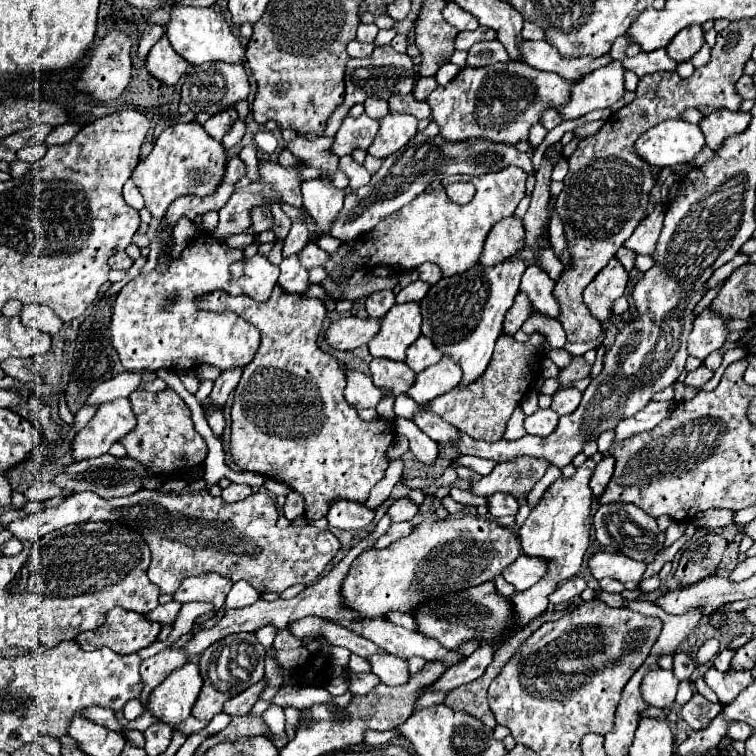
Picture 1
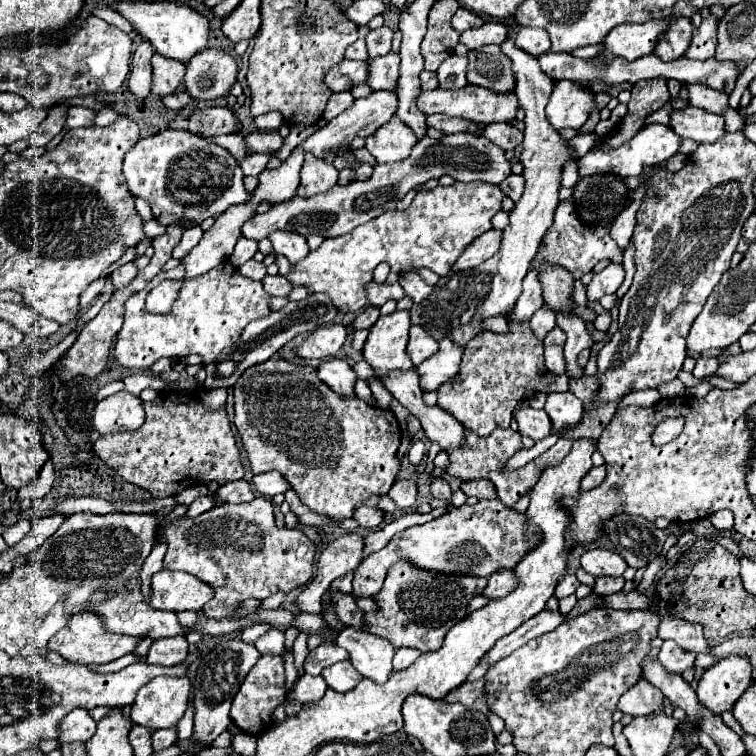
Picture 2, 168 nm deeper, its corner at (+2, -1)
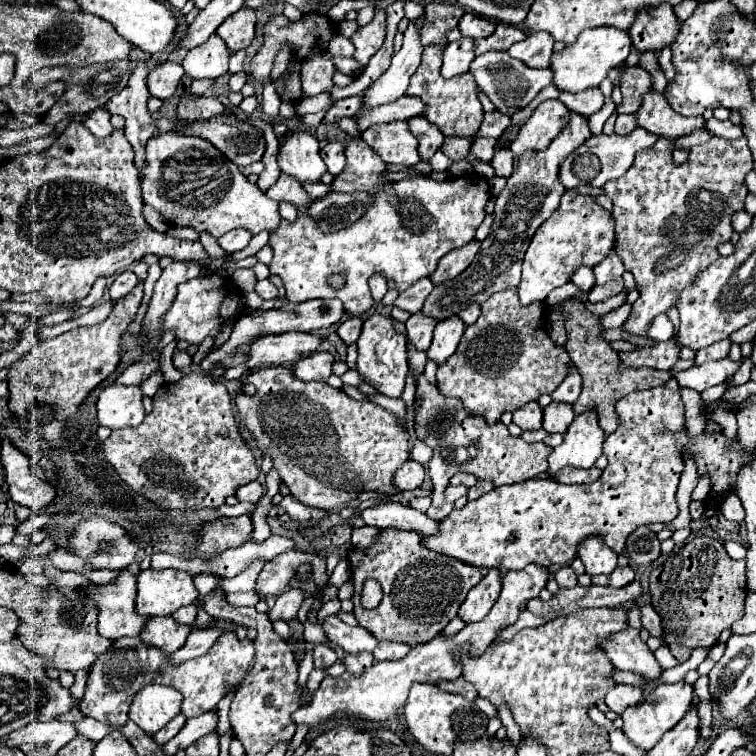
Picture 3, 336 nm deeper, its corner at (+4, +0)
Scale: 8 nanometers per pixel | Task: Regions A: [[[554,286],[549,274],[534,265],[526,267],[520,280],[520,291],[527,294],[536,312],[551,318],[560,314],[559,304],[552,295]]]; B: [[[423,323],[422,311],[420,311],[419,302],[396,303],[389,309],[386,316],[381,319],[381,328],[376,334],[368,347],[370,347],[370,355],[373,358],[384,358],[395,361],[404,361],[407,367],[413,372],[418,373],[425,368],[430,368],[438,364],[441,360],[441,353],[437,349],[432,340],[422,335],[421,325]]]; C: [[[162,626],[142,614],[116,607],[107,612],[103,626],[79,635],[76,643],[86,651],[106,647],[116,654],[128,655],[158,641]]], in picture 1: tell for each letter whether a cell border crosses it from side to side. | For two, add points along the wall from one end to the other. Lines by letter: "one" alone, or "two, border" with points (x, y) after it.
A: one
B: two, border (422, 335), (405, 351), (404, 361)
C: one

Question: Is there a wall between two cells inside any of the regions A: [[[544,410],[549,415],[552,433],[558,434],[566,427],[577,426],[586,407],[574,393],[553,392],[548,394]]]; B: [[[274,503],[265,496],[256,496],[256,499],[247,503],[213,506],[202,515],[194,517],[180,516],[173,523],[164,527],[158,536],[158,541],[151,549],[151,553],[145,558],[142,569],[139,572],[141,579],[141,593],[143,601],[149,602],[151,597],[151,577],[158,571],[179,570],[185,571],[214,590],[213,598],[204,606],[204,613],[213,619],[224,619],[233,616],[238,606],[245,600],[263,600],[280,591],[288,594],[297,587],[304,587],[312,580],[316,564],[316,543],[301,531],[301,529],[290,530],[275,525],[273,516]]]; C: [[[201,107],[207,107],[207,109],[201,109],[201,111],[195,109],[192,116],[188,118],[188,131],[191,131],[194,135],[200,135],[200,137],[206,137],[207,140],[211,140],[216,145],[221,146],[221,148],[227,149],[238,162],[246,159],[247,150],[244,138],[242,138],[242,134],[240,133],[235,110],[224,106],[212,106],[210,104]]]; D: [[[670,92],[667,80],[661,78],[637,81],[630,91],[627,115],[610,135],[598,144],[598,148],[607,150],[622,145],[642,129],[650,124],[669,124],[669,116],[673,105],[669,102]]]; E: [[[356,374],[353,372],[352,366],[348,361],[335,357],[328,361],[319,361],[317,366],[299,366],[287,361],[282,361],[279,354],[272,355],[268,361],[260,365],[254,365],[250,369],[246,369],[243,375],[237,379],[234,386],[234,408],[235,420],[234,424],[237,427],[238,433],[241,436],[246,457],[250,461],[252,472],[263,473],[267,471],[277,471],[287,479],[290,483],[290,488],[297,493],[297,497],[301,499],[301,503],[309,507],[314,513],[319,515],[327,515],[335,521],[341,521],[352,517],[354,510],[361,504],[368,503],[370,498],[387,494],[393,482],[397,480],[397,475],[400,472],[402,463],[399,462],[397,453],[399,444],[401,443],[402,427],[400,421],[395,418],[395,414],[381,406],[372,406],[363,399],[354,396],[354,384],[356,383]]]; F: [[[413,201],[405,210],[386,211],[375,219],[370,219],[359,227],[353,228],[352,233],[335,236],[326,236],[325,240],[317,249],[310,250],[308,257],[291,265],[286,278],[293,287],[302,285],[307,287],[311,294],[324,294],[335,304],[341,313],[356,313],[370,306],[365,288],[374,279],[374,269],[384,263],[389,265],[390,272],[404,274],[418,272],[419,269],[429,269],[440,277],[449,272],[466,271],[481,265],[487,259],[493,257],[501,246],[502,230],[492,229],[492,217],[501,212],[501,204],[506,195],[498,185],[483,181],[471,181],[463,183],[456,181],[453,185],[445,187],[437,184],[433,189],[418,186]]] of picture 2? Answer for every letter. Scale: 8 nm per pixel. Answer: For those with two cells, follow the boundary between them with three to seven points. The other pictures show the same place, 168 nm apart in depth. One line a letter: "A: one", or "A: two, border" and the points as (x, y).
A: one
B: two, border (158, 541), (163, 541), (167, 545), (161, 562), (163, 568)
C: two, border (239, 132), (217, 134), (210, 139)
D: two, border (668, 102), (653, 111), (643, 121), (644, 125)
E: two, border (315, 367), (316, 376), (320, 380), (339, 395), (353, 397)
F: two, border (491, 227), (480, 234), (456, 258), (451, 267), (452, 271)

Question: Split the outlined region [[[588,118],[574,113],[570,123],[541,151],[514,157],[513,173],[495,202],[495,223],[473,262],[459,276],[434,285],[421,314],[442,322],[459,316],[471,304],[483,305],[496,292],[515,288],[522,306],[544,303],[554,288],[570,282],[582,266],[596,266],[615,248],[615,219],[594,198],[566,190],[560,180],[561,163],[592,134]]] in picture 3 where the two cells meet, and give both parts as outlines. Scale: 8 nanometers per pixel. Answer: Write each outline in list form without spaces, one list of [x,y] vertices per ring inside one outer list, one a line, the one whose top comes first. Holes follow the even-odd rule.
[[[574,113],[567,127],[551,140],[547,148],[541,151],[525,151],[523,155],[514,157],[513,173],[509,175],[504,190],[496,197],[496,218],[490,236],[482,241],[475,259],[463,273],[445,283],[434,285],[420,310],[421,314],[439,323],[451,316],[459,316],[461,310],[467,309],[471,304],[483,305],[496,292],[518,288],[525,251],[539,226],[555,212],[565,192],[559,176],[561,163],[592,135],[587,119]]]
[[[573,189],[566,190],[563,193],[559,206],[555,209],[550,219],[545,220],[535,235],[531,239],[529,247],[525,251],[525,257],[522,264],[522,278],[518,286],[518,298],[522,306],[533,303],[544,303],[547,294],[554,288],[563,286],[570,282],[574,272],[582,266],[596,266],[615,248],[615,219],[612,212],[603,208],[595,202],[591,196],[578,194]]]

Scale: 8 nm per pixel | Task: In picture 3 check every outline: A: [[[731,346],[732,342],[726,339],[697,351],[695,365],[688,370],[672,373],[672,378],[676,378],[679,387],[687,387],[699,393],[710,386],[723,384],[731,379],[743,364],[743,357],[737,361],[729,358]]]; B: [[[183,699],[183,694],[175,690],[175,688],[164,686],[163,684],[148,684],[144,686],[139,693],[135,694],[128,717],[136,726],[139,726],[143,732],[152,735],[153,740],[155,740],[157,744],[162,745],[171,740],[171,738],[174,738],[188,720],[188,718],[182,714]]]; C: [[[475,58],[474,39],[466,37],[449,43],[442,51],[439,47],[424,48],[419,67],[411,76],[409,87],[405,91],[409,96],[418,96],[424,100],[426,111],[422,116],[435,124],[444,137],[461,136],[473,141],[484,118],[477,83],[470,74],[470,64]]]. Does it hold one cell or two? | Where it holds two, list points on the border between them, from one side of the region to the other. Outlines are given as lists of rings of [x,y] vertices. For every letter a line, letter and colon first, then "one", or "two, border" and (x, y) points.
A: two, border (727, 356), (724, 355), (718, 359), (695, 365)
B: two, border (181, 713), (166, 724), (151, 734)
C: two, border (442, 51), (439, 73), (444, 78), (456, 78), (469, 71)

